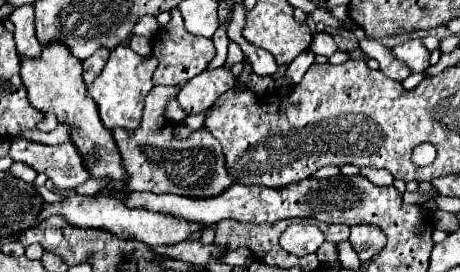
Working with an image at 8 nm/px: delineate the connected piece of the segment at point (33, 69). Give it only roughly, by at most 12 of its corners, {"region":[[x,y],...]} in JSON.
{"region":[[61,43],[21,61],[29,103],[71,127],[93,179],[127,183],[113,135]]}

